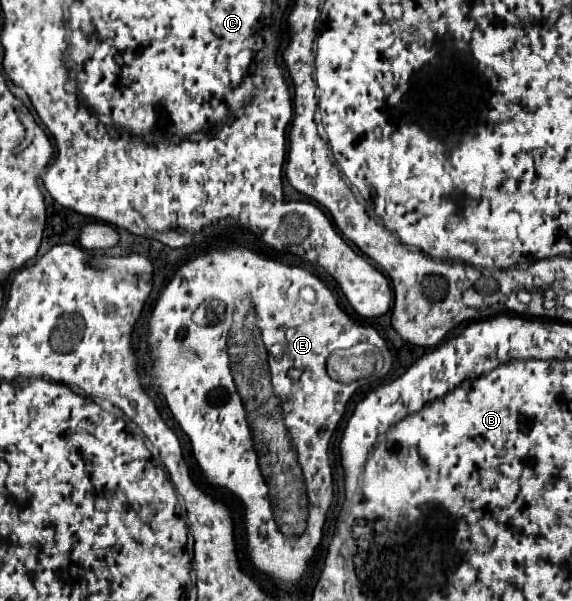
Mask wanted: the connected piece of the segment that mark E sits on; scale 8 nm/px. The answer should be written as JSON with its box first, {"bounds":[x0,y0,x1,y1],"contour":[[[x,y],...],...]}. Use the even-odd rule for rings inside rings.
{"bounds":[147,244,393,584],"contour":[[[225,244],[211,246],[187,260],[169,280],[165,290],[159,294],[149,316],[147,354],[153,360],[153,376],[157,380],[159,390],[165,394],[171,414],[191,440],[193,456],[199,468],[213,486],[231,492],[243,502],[247,552],[253,566],[259,572],[283,584],[297,584],[307,572],[309,562],[313,560],[315,550],[323,538],[323,526],[334,499],[333,463],[330,458],[329,440],[343,418],[353,392],[363,382],[370,382],[370,377],[375,378],[375,374],[378,373],[379,378],[383,378],[393,368],[393,354],[389,352],[387,342],[379,336],[379,332],[373,326],[357,324],[341,308],[336,294],[315,273],[299,266],[285,266],[283,262],[267,258],[265,254],[249,246]],[[303,288],[311,288],[313,296],[305,298],[301,294]],[[235,368],[267,368],[267,372],[271,372],[271,384],[281,400],[285,428],[291,436],[293,448],[297,450],[297,462],[303,470],[305,488],[309,496],[307,530],[297,540],[285,538],[279,532],[277,520],[273,518],[269,486],[265,484],[263,470],[259,468],[259,456],[253,446],[253,434],[247,430],[247,414],[243,400],[233,382]]]}

